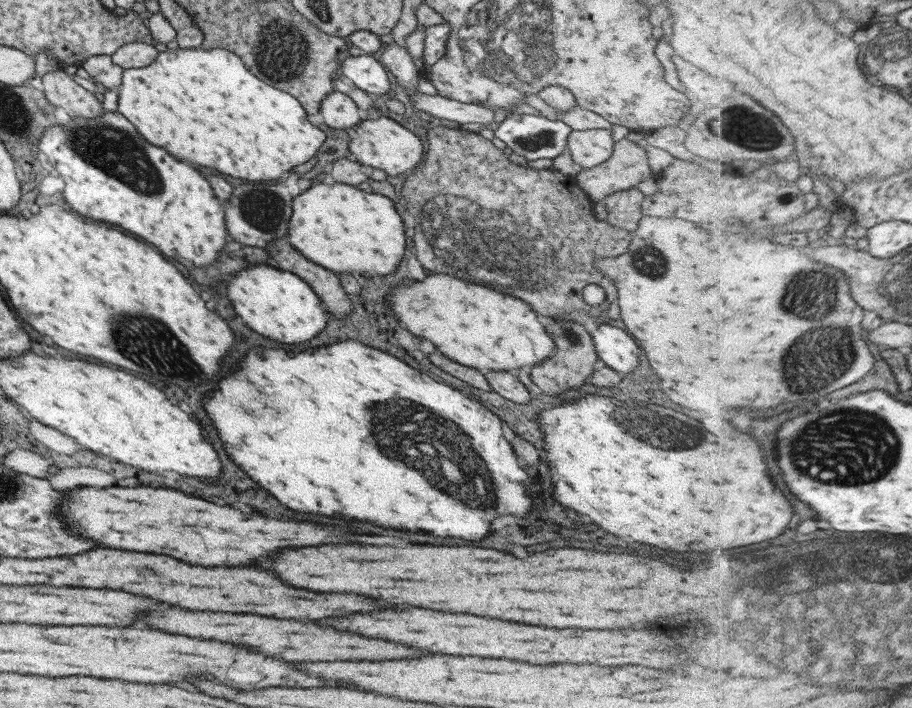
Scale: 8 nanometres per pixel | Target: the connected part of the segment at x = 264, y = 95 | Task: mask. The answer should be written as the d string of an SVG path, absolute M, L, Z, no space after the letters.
M178 48L159 52L158 58L156 58L152 64L144 68L124 69L121 85L116 88L116 91L119 96L117 111L136 126L136 130L144 136L146 142L168 150L168 152L170 152L174 158L178 158L178 160L188 160L188 162L198 164L198 166L214 168L214 170L218 170L218 172L222 172L222 174L228 174L228 176L234 176L234 178L242 178L242 180L254 180L254 182L260 182L260 180L276 180L276 178L280 178L284 172L290 172L292 168L296 168L298 164L308 162L310 158L316 155L318 149L322 146L324 140L326 140L324 132L306 120L306 112L304 112L304 108L300 106L300 102L298 102L294 96L290 96L288 92L280 92L278 88L272 88L272 86L264 84L262 80L258 80L254 74L248 72L248 68L244 66L244 61L239 56L236 56L236 53L227 51L226 49L205 51L202 48Z

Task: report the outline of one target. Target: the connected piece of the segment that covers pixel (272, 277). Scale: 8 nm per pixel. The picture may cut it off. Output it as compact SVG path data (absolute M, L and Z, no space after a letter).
M251 264L231 274L228 298L238 316L254 332L284 344L302 344L316 338L326 328L329 311L313 288L293 272L274 264Z

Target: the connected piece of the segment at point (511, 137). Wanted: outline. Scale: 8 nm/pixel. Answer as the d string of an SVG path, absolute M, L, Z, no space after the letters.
M514 114L500 122L495 134L496 138L500 138L512 150L514 159L528 161L540 158L554 159L555 156L562 154L567 148L567 138L572 131L573 129L560 119L550 120L539 115Z

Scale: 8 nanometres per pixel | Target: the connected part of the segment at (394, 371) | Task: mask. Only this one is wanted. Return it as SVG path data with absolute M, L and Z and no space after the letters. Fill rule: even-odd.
M346 340L346 342L338 342L334 346L324 346L324 348L310 348L310 350L304 350L304 352L286 352L286 350L270 350L270 348L252 348L248 352L248 356L242 360L242 364L238 366L236 372L230 372L224 380L220 380L218 388L212 390L212 392L206 392L204 396L204 408L208 412L208 416L214 420L214 426L226 446L226 452L234 458L234 462L254 480L258 482L262 488L266 488L268 492L272 492L284 506L288 506L290 510L296 510L296 512L312 512L312 514L324 514L324 516L336 516L336 514L342 514L342 516L348 516L348 518L354 518L354 520L364 520L364 522L370 522L370 524L378 524L382 528L396 528L396 530L408 530L408 532L434 532L436 536L452 536L452 538L464 538L464 540L482 540L488 536L488 530L490 530L490 522L498 516L516 516L516 518L526 518L526 514L532 510L532 498L528 498L528 490L532 488L532 480L528 476L528 472L524 472L518 464L518 458L516 458L516 452L512 450L509 441L506 440L504 434L502 433L502 420L492 413L488 408L484 407L480 402L476 401L475 398L468 398L468 394L462 394L458 388L452 388L451 386L446 386L442 382L436 382L432 380L430 376L426 374L420 374L418 370L414 370L409 364L404 364L399 358L394 358L390 354L377 348L368 348L365 344L361 342L354 342L354 340ZM420 456L424 456L424 460L428 462L424 463L422 468L420 464L416 464L416 460L420 460ZM448 460L452 460L456 466L454 468L444 468L444 464L448 464ZM448 472L452 472L454 476L454 488L448 488Z

